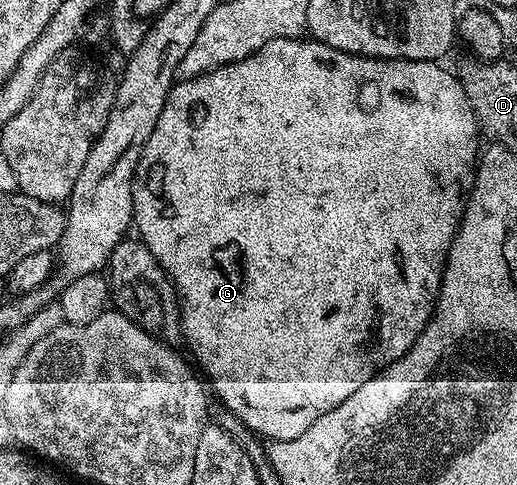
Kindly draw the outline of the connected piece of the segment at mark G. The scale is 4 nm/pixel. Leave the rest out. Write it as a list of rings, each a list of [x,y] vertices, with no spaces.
[[[294,37],[267,41],[267,45],[263,45],[247,57],[234,63],[225,63],[221,67],[213,68],[212,71],[204,71],[202,75],[182,78],[174,82],[173,88],[169,90],[169,96],[163,105],[163,113],[159,113],[159,121],[155,121],[155,129],[151,137],[147,137],[147,145],[139,157],[139,165],[135,165],[131,189],[133,227],[141,242],[145,244],[145,248],[152,253],[155,261],[159,261],[159,265],[173,282],[177,302],[181,305],[181,334],[184,342],[189,342],[190,353],[197,358],[196,366],[198,368],[201,366],[205,370],[204,378],[212,394],[214,396],[217,394],[221,398],[220,406],[224,410],[242,419],[246,427],[262,440],[294,439],[299,437],[299,433],[311,429],[311,425],[315,425],[315,421],[319,421],[323,413],[331,413],[331,409],[343,405],[343,401],[347,401],[347,397],[351,397],[351,393],[355,393],[355,389],[359,389],[363,381],[371,381],[380,371],[391,366],[403,353],[407,353],[407,349],[415,345],[419,333],[423,333],[423,329],[433,316],[437,305],[437,294],[441,288],[441,278],[445,272],[445,262],[453,239],[457,236],[461,218],[465,215],[465,204],[469,192],[473,190],[479,158],[479,146],[477,147],[479,128],[475,113],[471,109],[471,101],[456,74],[450,68],[448,71],[447,68],[441,66],[445,65],[432,59],[376,59],[370,55],[352,55],[312,37]]]

